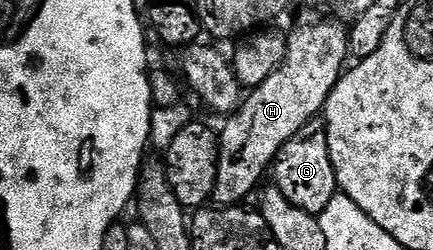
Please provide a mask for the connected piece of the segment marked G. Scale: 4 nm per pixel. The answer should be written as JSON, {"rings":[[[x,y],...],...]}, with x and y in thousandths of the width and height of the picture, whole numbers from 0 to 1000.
{"rings":[[[727,472],[716,480],[711,504],[693,504],[693,524],[686,536],[674,536],[674,552],[665,552],[665,568],[656,568],[640,640],[628,660],[630,704],[630,748],[642,752],[647,776],[656,776],[656,792],[665,792],[665,808],[674,808],[674,824],[693,824],[693,840],[702,840],[711,856],[730,868],[741,864],[746,840],[758,824],[758,808],[767,808],[767,792],[783,780],[785,768],[776,680],[767,664],[767,632],[758,600],[751,476]]]}

